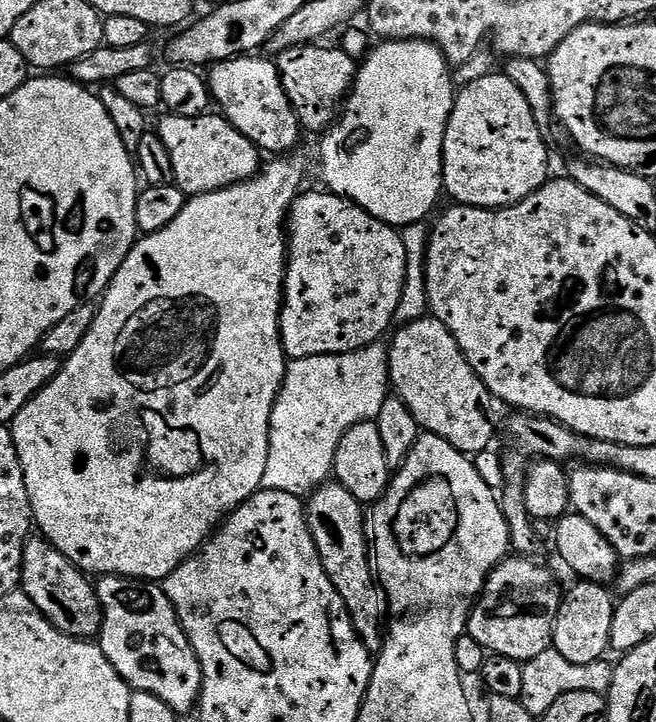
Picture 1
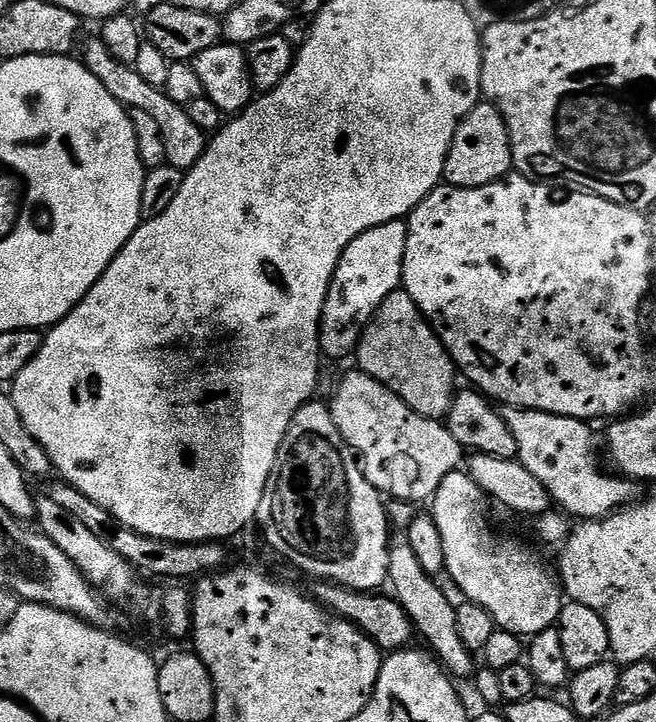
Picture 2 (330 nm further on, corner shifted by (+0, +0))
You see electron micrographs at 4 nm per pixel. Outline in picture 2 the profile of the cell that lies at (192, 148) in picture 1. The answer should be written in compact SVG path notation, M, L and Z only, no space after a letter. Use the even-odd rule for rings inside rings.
M93 38L84 48L82 63L88 67L90 74L106 86L110 93L119 104L131 110L146 110L158 122L158 127L162 129L162 139L166 141L166 158L168 163L173 164L175 168L187 170L192 168L202 158L205 148L208 147L209 137L198 126L194 126L193 120L190 119L187 107L171 100L168 95L159 88L155 88L149 82L138 74L130 64L118 62L110 50L106 50L104 41L99 38Z

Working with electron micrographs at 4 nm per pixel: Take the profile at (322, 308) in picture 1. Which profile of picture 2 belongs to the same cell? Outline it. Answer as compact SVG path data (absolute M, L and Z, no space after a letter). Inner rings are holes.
M391 220L358 234L358 238L346 246L334 270L320 319L320 351L325 357L351 357L364 336L364 329L376 317L382 302L386 302L390 293L401 287L407 237L407 223Z

